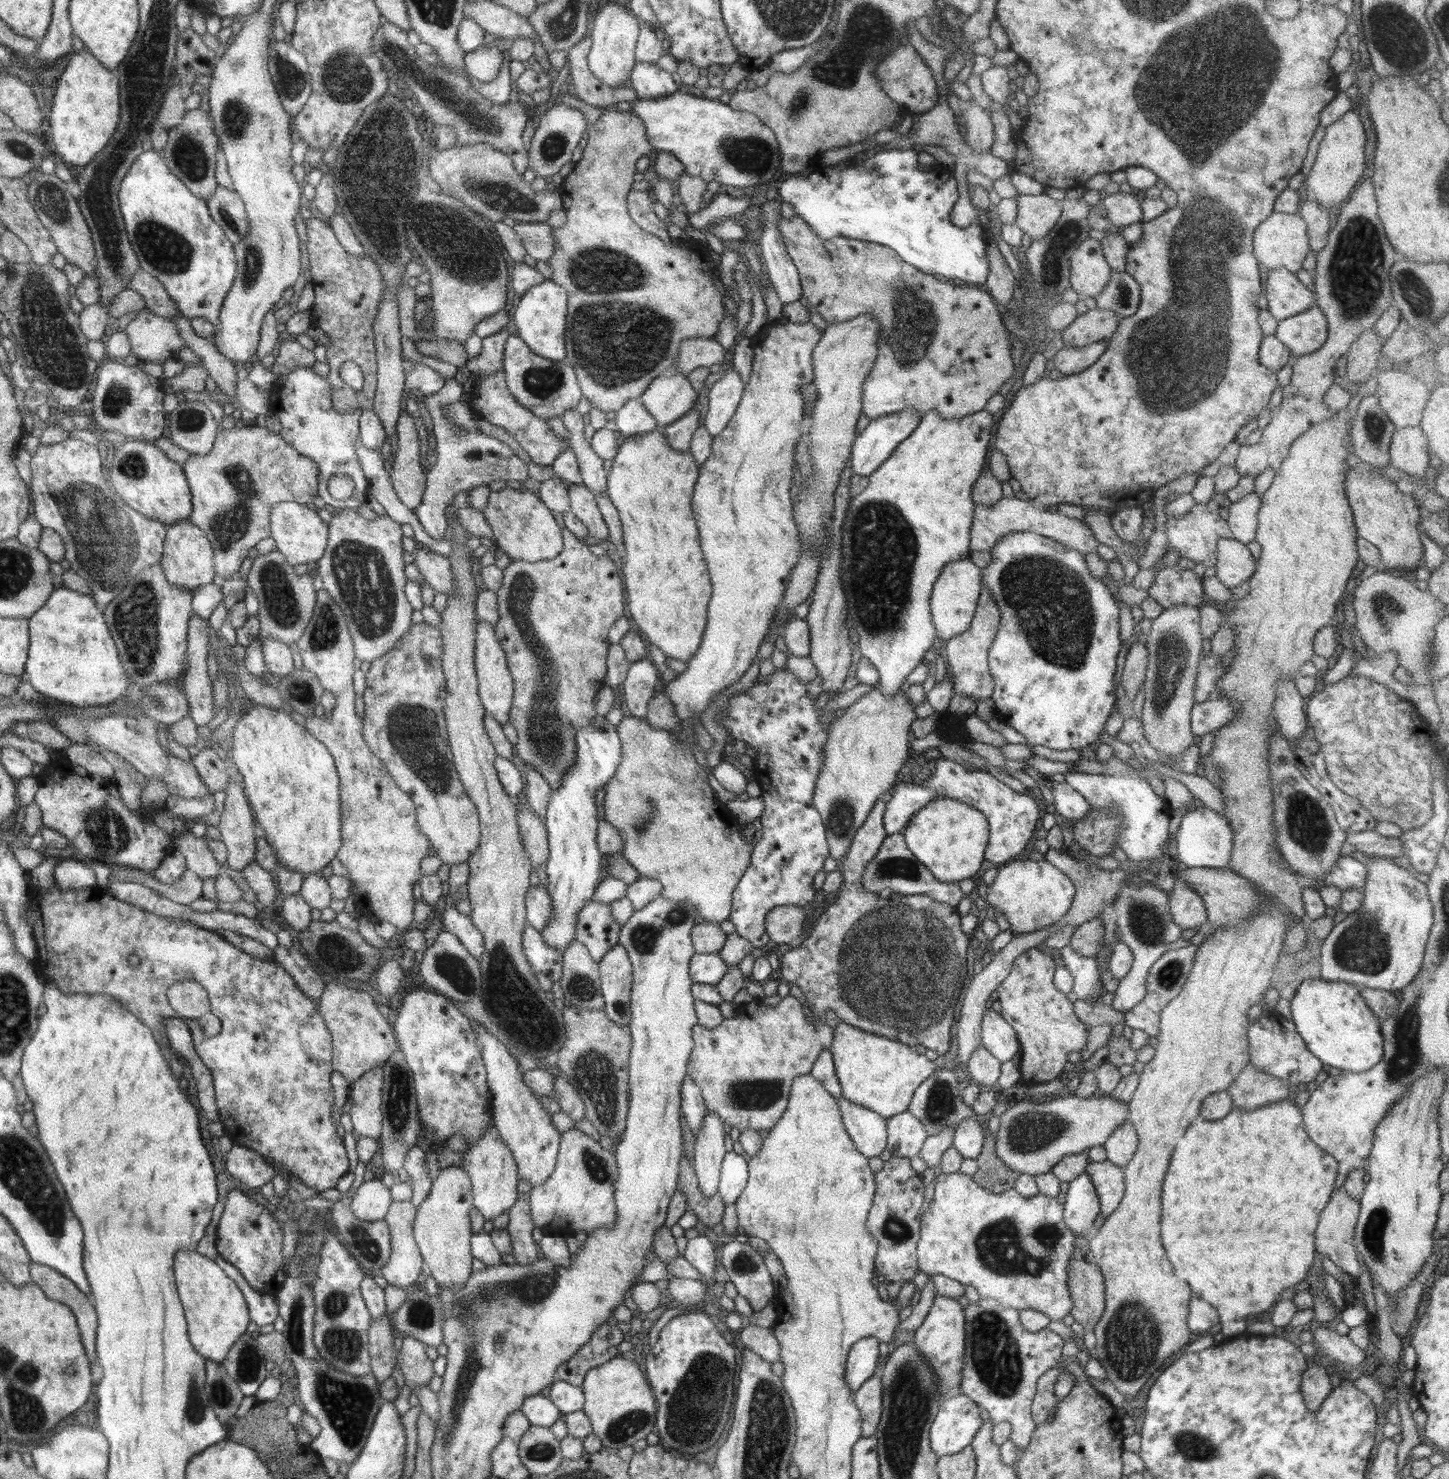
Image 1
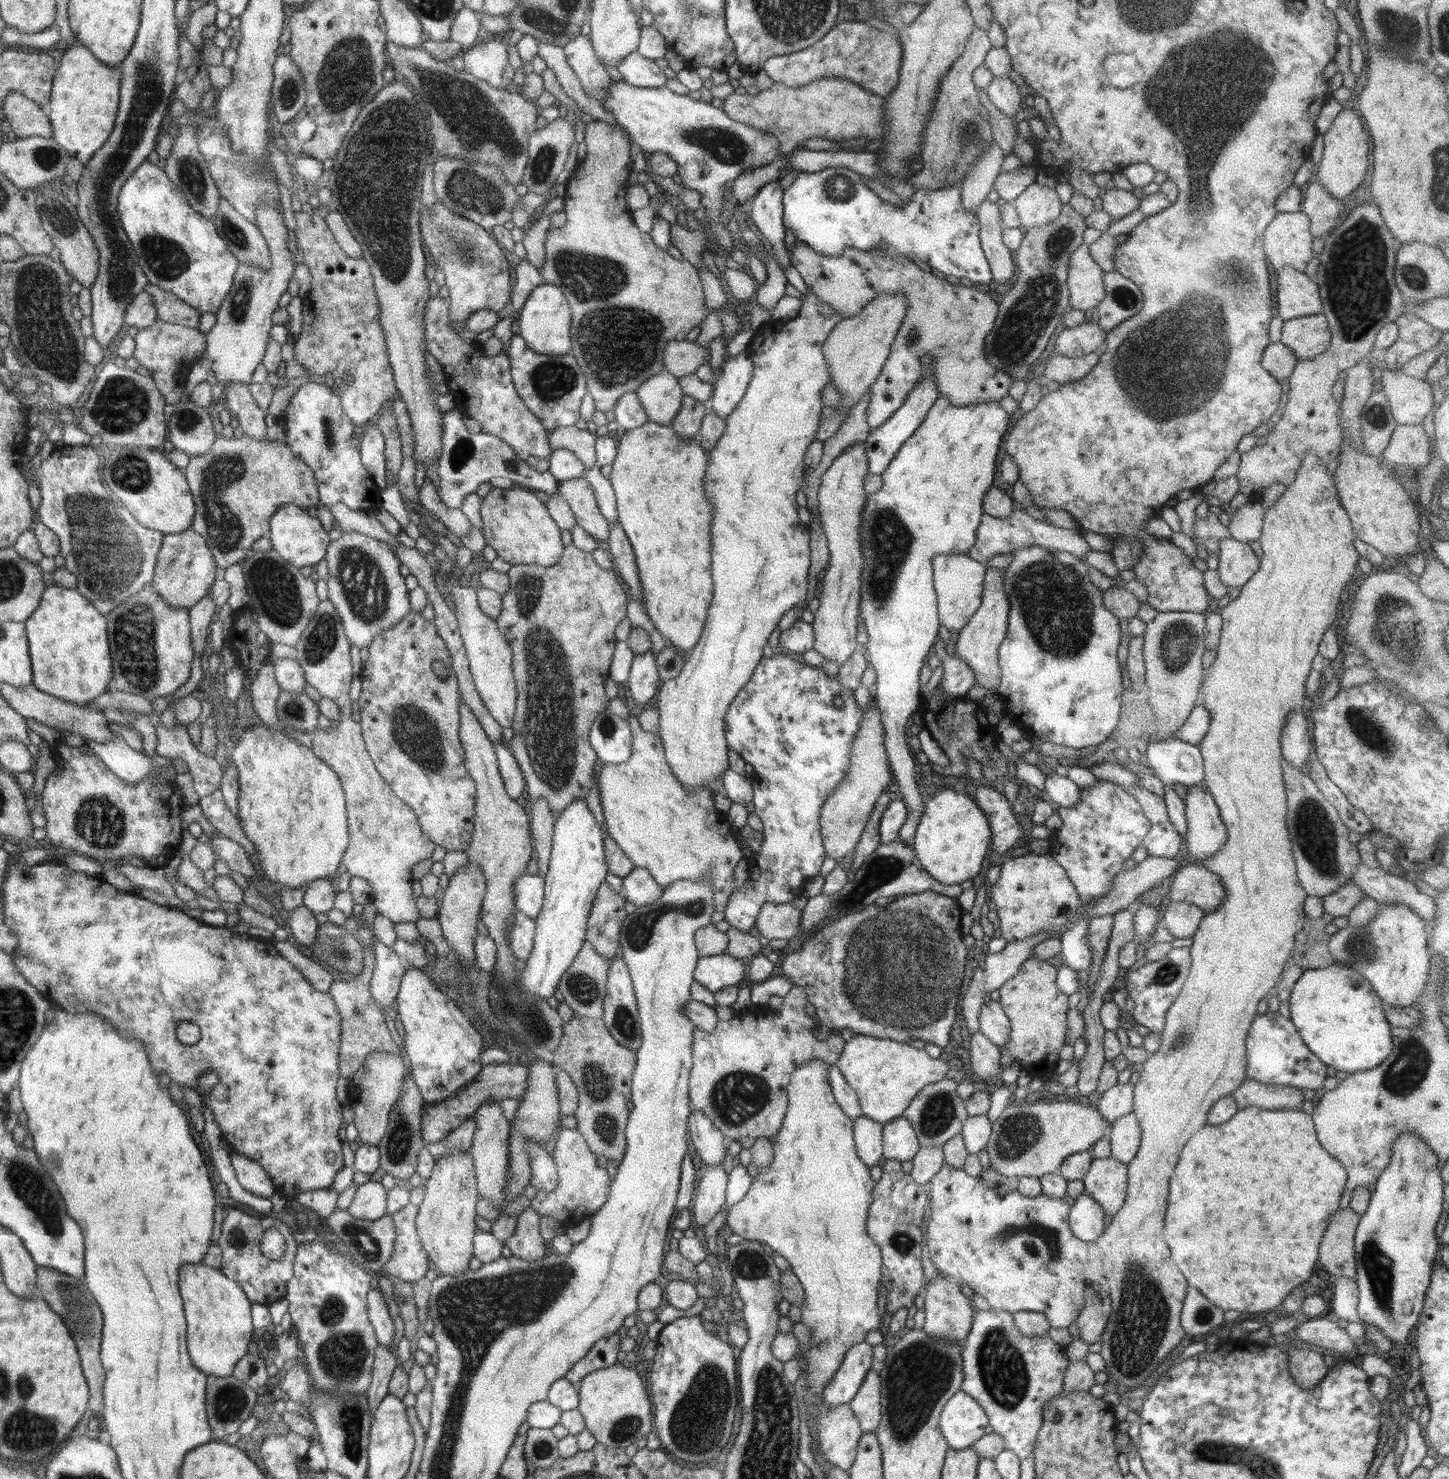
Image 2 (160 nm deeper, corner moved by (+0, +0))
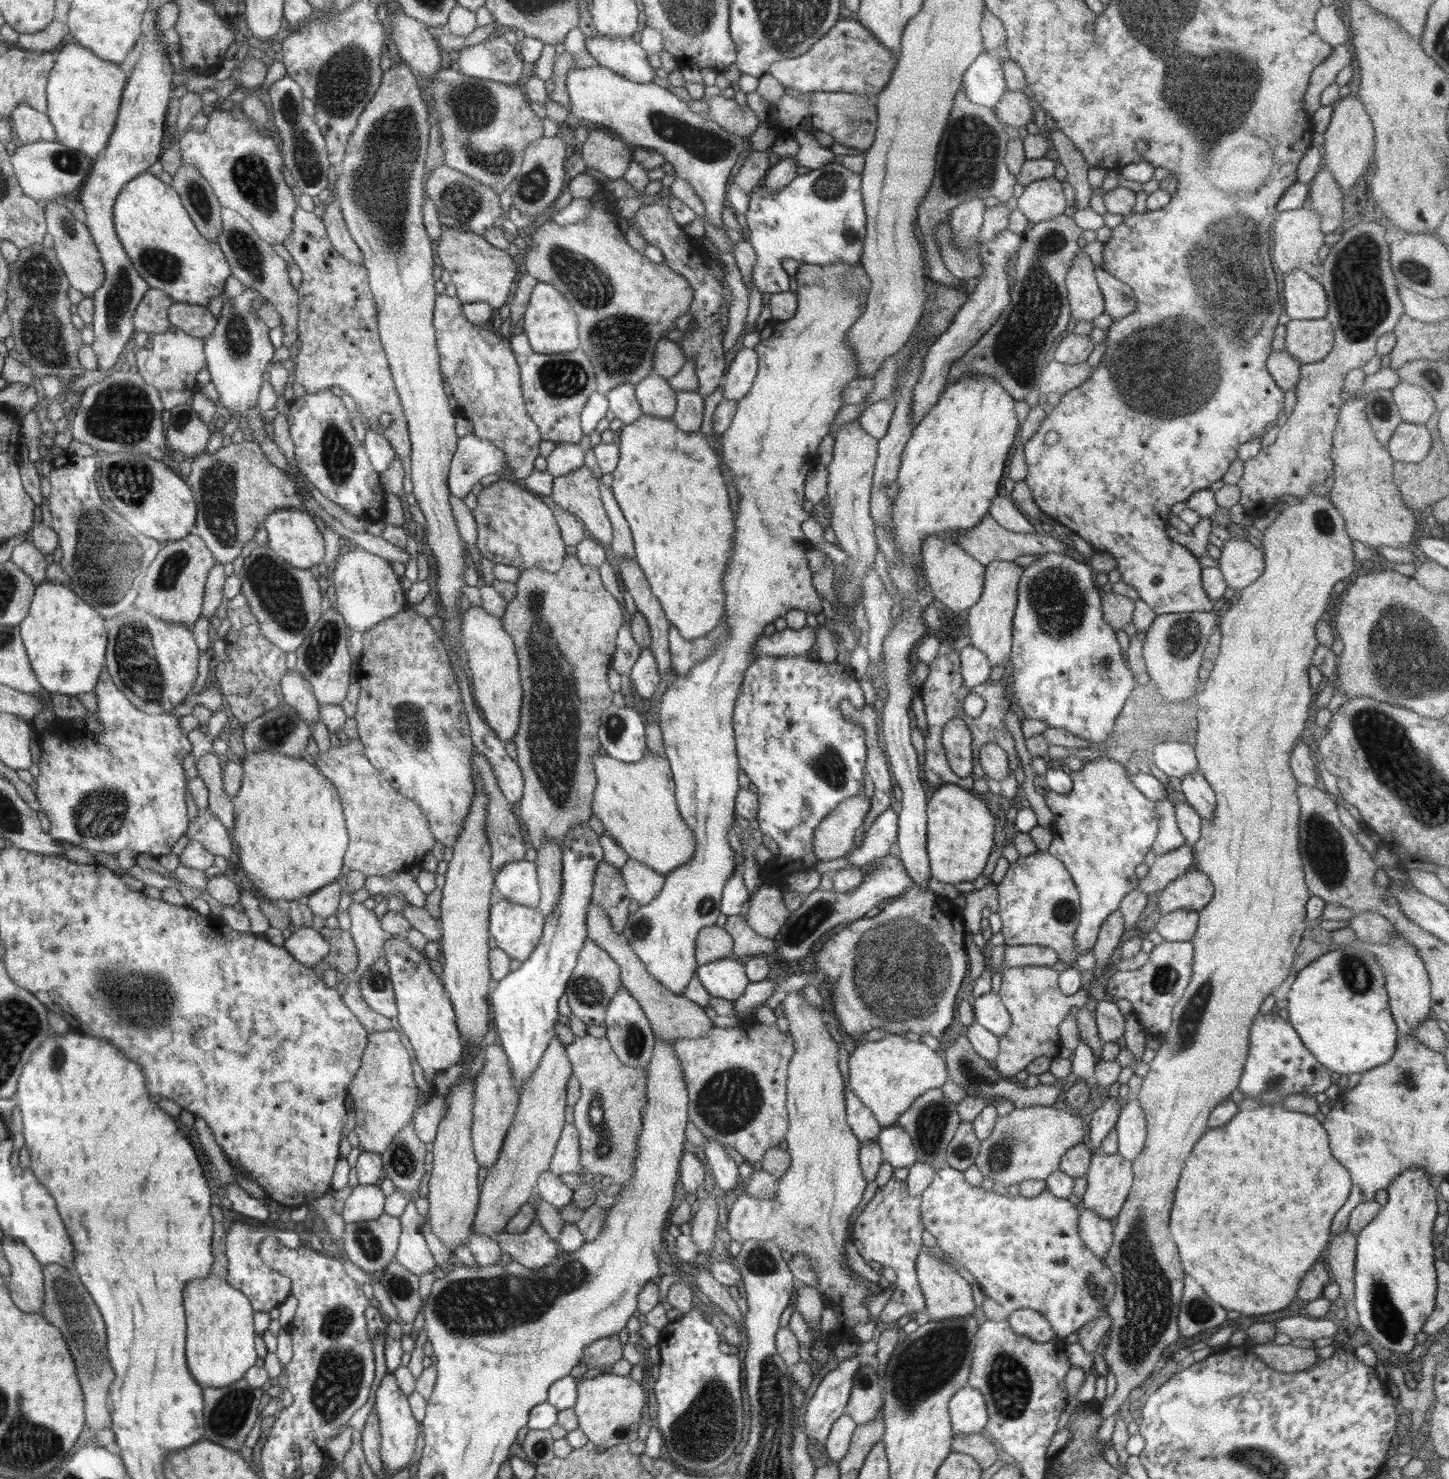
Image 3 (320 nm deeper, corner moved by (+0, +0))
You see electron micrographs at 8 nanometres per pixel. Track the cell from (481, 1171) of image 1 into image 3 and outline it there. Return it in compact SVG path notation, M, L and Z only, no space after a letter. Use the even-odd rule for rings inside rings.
M490 1044L484 1052L483 1067L475 1079L474 1107L472 1107L471 1137L474 1156L480 1168L494 1166L518 1107L518 1086L509 1067L506 1053L498 1044Z

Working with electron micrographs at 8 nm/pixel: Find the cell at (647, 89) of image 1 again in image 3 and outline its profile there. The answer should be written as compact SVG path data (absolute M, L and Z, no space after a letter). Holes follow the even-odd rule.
M599 34L588 38L585 45L588 52L597 60L597 64L611 68L628 80L639 83L652 83L652 79L656 76L654 68L648 62L647 52L640 43L634 41L633 37L612 37L609 39Z

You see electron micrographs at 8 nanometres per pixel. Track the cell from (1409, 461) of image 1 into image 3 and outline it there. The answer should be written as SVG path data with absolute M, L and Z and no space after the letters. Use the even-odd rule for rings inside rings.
M1402 421L1385 446L1395 461L1417 463L1424 460L1432 446L1432 437L1424 424Z

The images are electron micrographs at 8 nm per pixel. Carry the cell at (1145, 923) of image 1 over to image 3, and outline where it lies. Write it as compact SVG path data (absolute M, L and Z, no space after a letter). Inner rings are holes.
M1111 998L1098 1001L1095 1010L1096 1028L1099 1037L1106 1042L1118 1042L1125 1031L1125 1021L1115 1000Z

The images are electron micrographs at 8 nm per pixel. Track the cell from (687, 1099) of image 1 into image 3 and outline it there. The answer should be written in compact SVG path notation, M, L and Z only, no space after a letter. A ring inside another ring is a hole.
M706 1139L702 1148L706 1156L706 1163L716 1179L718 1188L721 1188L724 1192L734 1192L740 1186L737 1186L739 1177L738 1165L726 1153L725 1146L716 1141Z

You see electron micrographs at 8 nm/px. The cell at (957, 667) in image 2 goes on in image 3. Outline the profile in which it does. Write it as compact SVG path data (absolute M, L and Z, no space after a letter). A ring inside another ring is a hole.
M966 646L958 652L960 658L960 676L964 688L976 688L990 679L991 664L984 652L980 652L974 646Z

